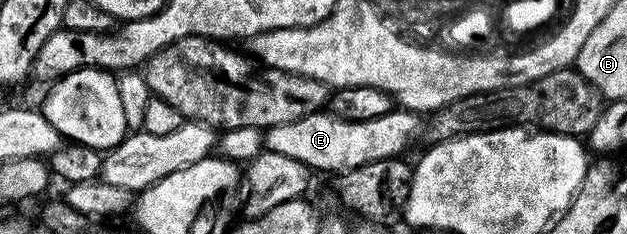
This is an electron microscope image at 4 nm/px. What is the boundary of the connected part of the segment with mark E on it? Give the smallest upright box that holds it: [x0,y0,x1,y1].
[266,108,422,172]

